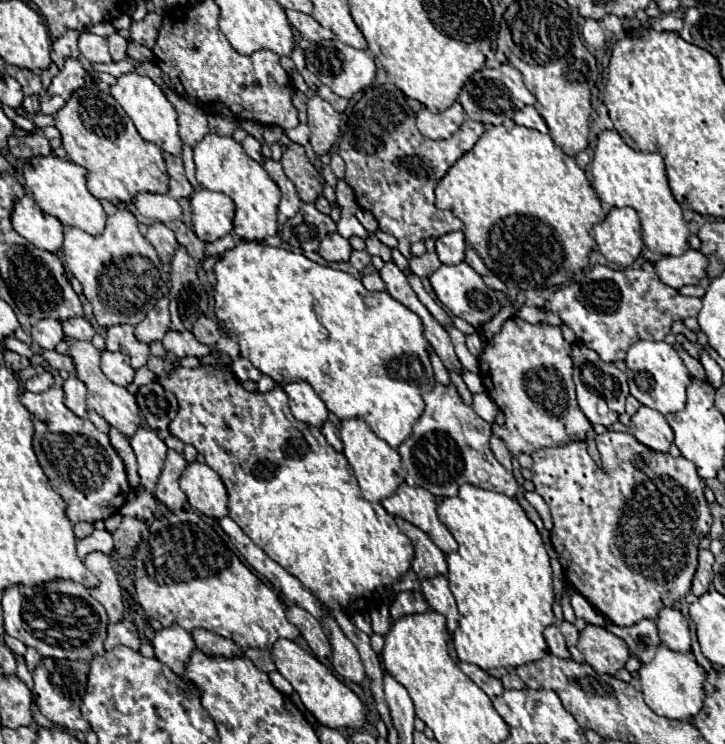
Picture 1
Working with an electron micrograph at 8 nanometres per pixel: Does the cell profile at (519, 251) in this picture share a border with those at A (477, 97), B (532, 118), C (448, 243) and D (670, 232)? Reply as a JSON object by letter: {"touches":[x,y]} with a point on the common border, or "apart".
{"A":{"touches":[495,125]},"B":{"touches":[530,128]},"C":{"touches":[464,236]},"D":{"touches":[594,188]}}

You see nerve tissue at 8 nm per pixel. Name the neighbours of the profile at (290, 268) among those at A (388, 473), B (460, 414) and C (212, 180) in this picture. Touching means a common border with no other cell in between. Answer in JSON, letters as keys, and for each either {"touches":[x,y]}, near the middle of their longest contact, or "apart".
{"A":{"touches":[372,430]},"B":{"touches":[419,417]},"C":{"touches":[251,240]}}

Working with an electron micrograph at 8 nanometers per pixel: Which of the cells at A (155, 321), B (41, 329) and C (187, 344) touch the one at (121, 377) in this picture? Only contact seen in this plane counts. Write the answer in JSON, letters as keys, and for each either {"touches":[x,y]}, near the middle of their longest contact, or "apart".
{"A":"apart","B":"apart","C":"apart"}

